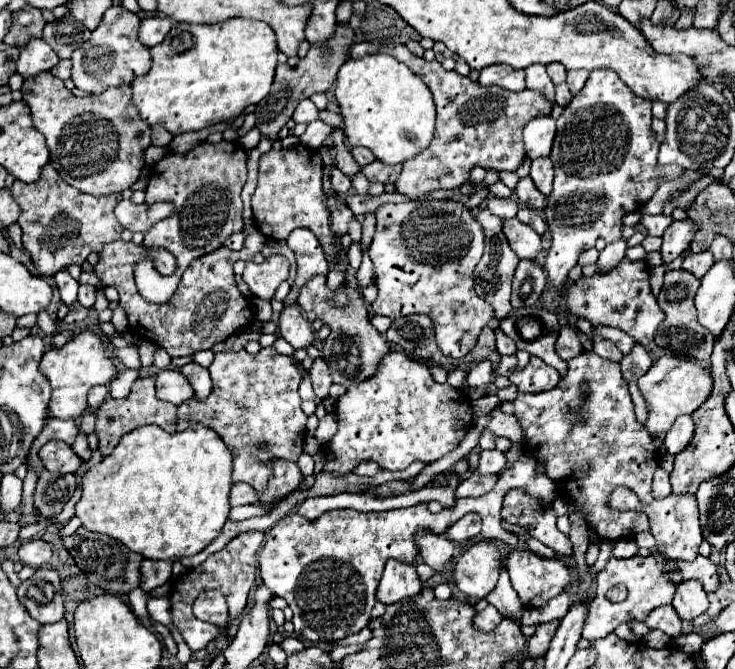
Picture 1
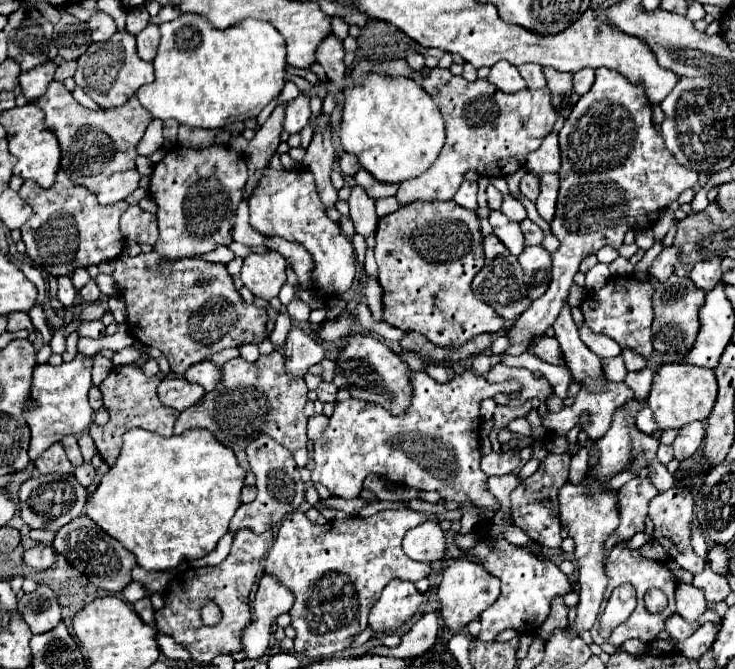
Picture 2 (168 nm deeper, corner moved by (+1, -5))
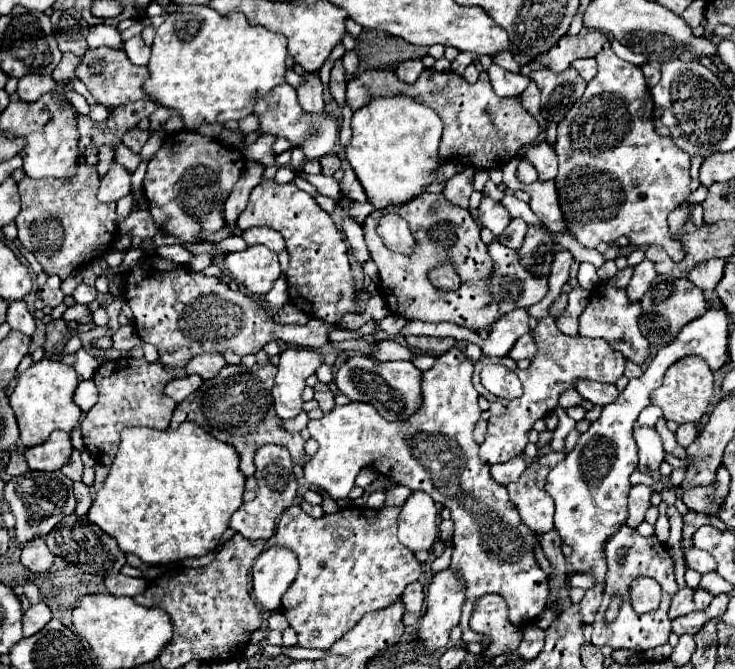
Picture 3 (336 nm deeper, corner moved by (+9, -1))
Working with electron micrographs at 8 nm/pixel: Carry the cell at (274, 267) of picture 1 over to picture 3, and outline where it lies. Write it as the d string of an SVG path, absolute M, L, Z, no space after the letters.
M253 245L241 253L229 253L225 257L225 265L235 281L255 295L269 293L281 275L281 271L277 271L277 253L265 245Z

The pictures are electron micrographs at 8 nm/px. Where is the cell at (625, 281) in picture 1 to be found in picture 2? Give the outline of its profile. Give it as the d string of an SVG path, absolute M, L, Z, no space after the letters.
M613 277L609 279L599 291L589 293L581 303L581 311L585 323L595 331L615 339L623 349L633 349L643 357L653 353L651 347L651 323L653 323L653 309L651 309L653 287L649 281L639 281L633 277Z

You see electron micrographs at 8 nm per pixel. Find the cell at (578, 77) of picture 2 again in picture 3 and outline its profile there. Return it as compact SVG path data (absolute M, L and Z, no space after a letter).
M577 59L571 67L577 69L585 81L591 81L597 75L597 61L595 59Z

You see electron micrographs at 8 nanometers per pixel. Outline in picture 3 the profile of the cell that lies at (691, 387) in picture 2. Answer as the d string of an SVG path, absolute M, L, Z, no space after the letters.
M691 355L691 357L679 359L667 369L663 377L663 385L651 393L651 405L661 407L663 417L667 421L675 421L679 425L689 421L697 423L705 415L711 395L713 395L713 371L701 357Z

